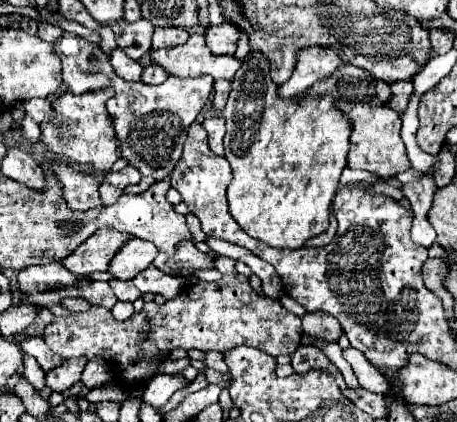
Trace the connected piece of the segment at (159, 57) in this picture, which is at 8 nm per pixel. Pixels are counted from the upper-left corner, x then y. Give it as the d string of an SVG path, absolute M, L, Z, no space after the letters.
M202 33L190 35L184 45L172 49L150 51L152 61L162 65L170 75L176 77L198 77L210 75L212 79L232 79L242 65L236 57L214 55L204 41Z

